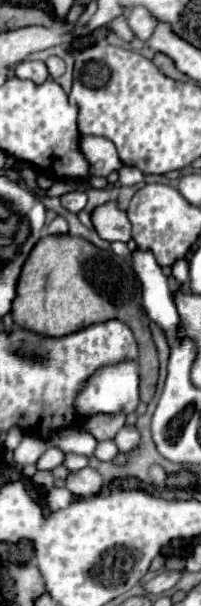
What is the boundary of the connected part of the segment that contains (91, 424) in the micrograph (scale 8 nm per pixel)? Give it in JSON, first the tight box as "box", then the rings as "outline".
{"box":[82,415,124,441],"outline":[[[96,415],[92,419],[88,419],[86,423],[82,423],[82,429],[94,433],[94,437],[98,441],[104,439],[114,439],[114,435],[118,433],[118,429],[124,427],[124,415],[114,415],[114,417],[106,417],[106,415]]]}

